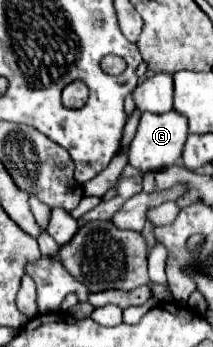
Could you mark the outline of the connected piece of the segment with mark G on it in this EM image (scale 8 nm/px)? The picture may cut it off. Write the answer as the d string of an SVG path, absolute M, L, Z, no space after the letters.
M176 110L166 114L152 114L144 112L140 118L138 132L130 144L130 164L140 172L156 172L168 168L170 164L178 164L182 160L182 148L188 138L188 120Z

